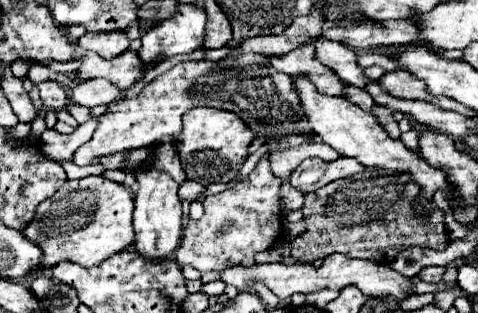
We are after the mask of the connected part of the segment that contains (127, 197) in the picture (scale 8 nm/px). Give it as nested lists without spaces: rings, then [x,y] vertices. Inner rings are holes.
[[[87,176],[81,180],[67,180],[59,192],[43,200],[37,208],[33,222],[29,222],[23,234],[31,238],[31,242],[39,242],[39,246],[43,246],[43,268],[51,268],[59,260],[69,260],[79,266],[91,268],[135,242],[131,214],[133,214],[133,192],[129,188],[103,176]]]

